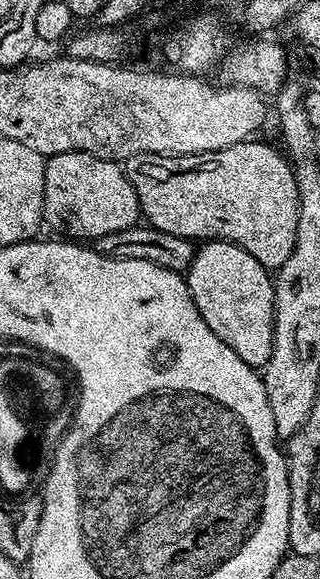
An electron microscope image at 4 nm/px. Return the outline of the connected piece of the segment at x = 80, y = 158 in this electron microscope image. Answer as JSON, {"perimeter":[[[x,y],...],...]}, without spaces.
{"perimeter":[[[69,152],[68,154],[56,154],[46,160],[46,169],[44,170],[44,206],[42,207],[42,219],[47,229],[51,228],[51,233],[57,234],[62,238],[69,238],[74,242],[97,242],[100,238],[104,238],[104,234],[116,234],[120,230],[128,230],[135,227],[140,220],[140,209],[138,199],[136,198],[136,190],[132,190],[132,182],[128,182],[126,177],[126,169],[121,163],[113,160],[105,160],[104,158],[96,158],[92,154],[84,154],[83,152]]]}

